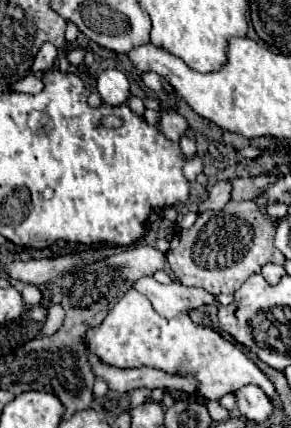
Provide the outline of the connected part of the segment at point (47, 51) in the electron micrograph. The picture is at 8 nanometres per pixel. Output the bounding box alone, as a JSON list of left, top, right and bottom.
[31,43,57,77]

